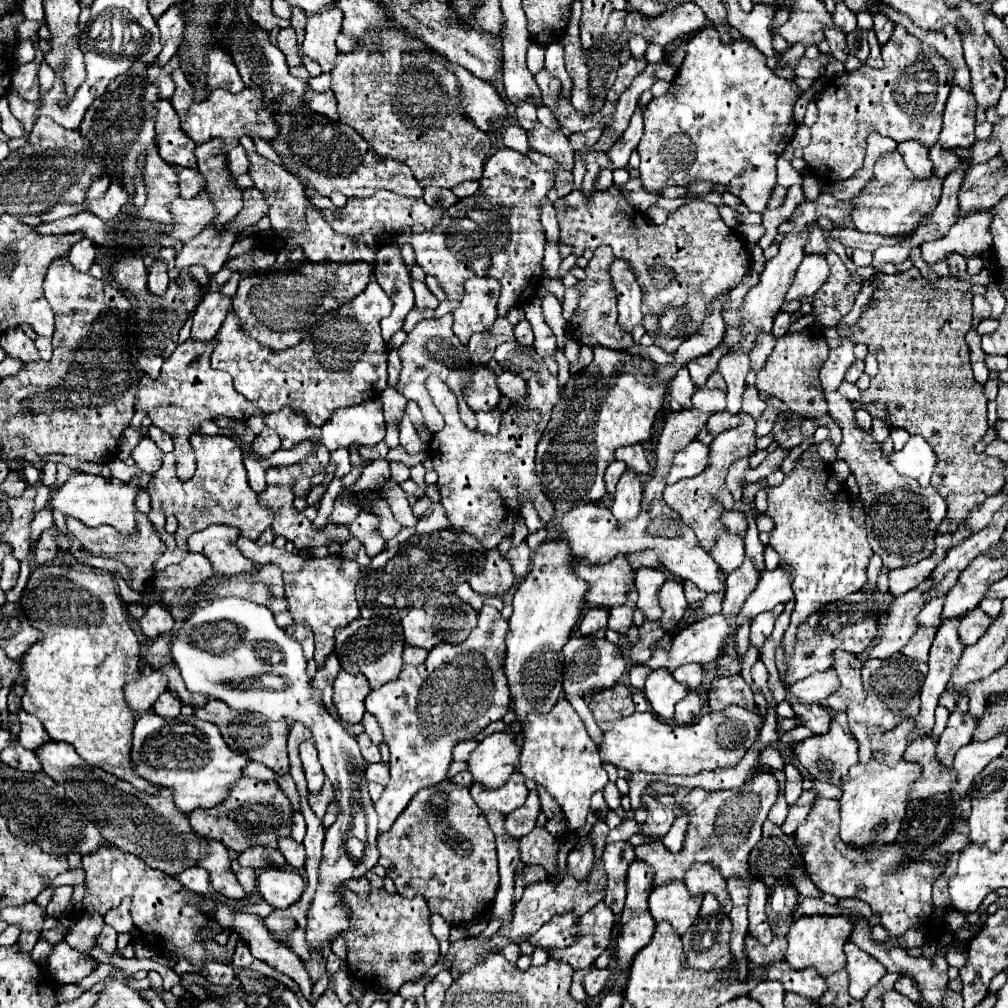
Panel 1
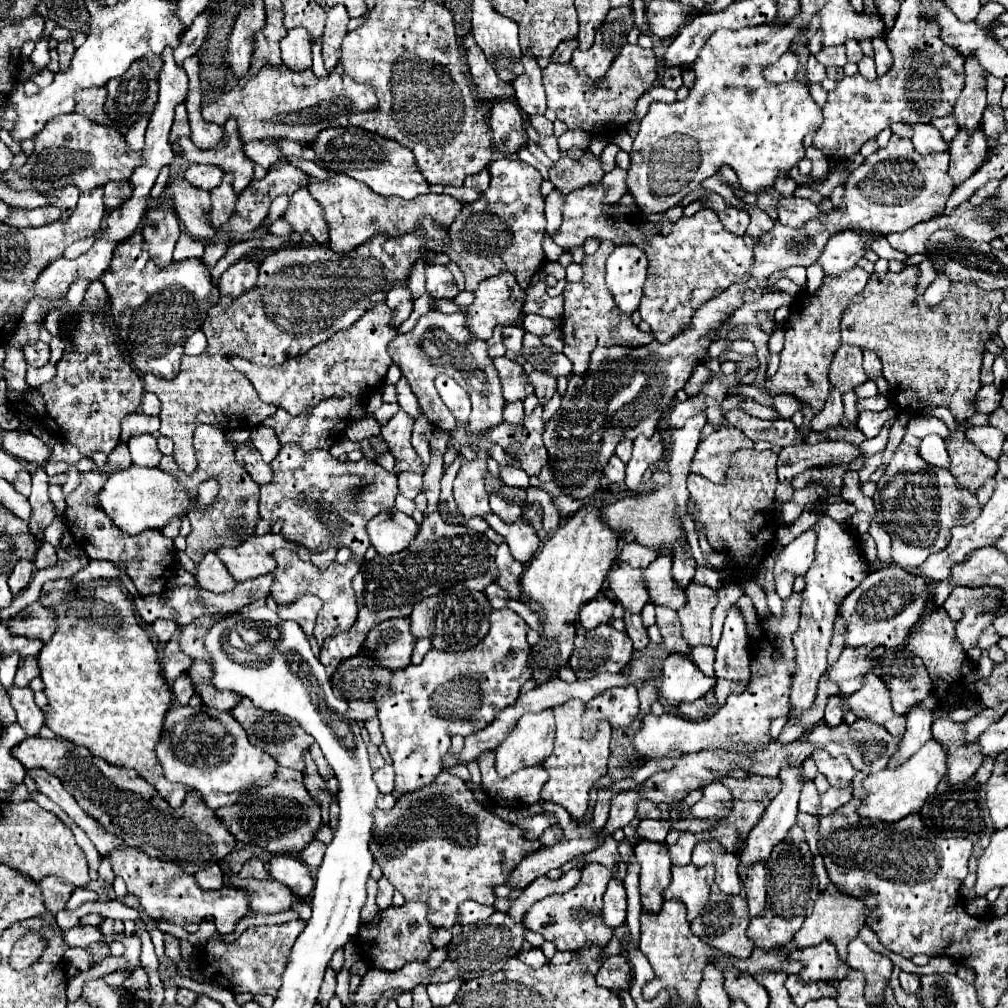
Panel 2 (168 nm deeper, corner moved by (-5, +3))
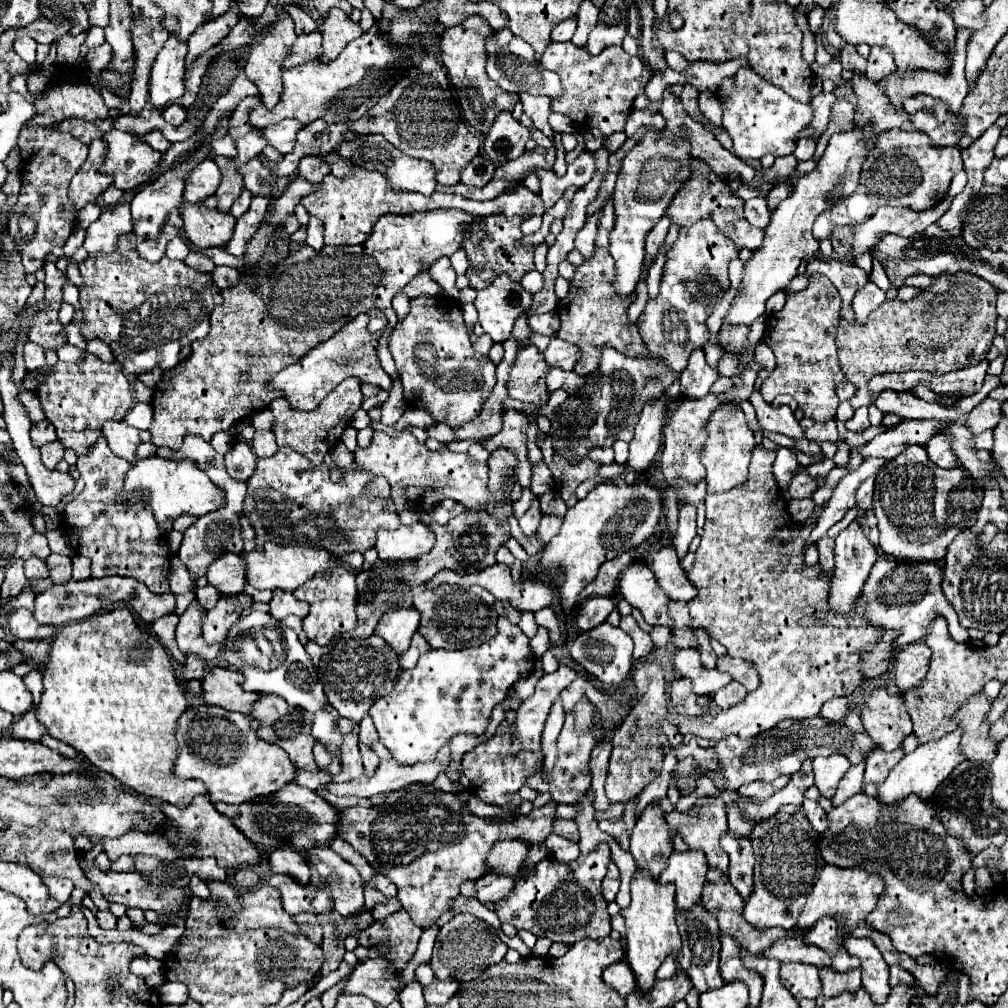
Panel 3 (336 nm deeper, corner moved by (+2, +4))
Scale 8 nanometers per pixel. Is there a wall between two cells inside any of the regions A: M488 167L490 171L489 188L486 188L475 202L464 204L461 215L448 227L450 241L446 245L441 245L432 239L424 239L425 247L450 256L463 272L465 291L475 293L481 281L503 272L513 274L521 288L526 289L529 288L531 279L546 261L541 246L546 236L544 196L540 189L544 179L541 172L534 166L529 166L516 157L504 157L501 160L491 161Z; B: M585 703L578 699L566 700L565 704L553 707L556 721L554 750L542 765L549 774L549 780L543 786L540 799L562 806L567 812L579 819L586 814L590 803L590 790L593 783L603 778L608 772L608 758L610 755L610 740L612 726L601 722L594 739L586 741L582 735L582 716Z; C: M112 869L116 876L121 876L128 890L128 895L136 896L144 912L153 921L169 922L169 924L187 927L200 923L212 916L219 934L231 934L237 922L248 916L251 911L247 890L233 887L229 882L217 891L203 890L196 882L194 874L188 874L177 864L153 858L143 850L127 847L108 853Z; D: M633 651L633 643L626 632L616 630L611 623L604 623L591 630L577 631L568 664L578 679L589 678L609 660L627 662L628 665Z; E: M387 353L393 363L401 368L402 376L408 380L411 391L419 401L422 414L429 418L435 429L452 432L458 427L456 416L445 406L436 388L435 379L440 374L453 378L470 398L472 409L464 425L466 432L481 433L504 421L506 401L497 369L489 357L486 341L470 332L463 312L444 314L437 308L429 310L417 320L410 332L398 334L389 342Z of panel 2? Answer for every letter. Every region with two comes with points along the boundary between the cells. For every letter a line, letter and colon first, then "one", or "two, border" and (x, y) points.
A: one
B: one
C: one
D: one
E: one

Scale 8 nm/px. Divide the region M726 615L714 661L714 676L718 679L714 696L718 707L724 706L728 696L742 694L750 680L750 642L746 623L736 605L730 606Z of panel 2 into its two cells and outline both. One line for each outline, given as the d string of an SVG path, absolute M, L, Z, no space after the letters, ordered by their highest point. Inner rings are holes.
M730 606L726 613L721 641L716 646L714 676L734 681L750 680L750 642L740 610Z
M718 679L714 686L714 696L717 698L718 707L724 706L726 699L730 695L742 694L748 686L748 681L734 681L727 679Z

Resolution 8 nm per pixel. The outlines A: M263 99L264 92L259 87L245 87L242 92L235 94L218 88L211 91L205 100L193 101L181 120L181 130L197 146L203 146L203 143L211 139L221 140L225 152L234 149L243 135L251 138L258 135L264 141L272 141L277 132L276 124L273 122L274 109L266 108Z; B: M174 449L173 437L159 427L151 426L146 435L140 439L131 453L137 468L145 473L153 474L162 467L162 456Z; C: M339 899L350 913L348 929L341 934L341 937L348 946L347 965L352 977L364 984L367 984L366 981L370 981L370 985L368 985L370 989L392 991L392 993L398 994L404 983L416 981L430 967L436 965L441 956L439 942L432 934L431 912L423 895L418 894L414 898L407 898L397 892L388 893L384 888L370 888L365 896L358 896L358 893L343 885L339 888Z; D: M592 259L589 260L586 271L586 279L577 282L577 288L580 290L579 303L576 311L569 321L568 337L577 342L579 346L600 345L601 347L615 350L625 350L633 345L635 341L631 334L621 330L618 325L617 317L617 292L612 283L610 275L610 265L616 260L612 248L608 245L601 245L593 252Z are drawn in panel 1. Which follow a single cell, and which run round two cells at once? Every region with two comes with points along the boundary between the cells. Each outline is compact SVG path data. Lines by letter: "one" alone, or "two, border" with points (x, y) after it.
A: one
B: two, border (146, 435), (155, 444), (164, 454)
C: one
D: one

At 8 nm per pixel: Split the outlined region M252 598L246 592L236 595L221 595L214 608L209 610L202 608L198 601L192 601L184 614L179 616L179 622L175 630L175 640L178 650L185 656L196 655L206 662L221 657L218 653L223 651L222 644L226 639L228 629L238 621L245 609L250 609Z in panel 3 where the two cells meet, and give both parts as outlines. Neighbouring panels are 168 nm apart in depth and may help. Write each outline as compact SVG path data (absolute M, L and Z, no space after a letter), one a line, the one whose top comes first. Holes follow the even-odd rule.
M246 592L236 595L221 595L214 608L203 615L202 638L207 645L223 644L228 629L238 621L245 609L250 609L252 598Z
M192 601L184 614L179 616L175 630L175 640L178 650L185 656L196 655L206 662L221 657L221 644L207 645L202 638L201 624L207 609L202 608L198 601Z

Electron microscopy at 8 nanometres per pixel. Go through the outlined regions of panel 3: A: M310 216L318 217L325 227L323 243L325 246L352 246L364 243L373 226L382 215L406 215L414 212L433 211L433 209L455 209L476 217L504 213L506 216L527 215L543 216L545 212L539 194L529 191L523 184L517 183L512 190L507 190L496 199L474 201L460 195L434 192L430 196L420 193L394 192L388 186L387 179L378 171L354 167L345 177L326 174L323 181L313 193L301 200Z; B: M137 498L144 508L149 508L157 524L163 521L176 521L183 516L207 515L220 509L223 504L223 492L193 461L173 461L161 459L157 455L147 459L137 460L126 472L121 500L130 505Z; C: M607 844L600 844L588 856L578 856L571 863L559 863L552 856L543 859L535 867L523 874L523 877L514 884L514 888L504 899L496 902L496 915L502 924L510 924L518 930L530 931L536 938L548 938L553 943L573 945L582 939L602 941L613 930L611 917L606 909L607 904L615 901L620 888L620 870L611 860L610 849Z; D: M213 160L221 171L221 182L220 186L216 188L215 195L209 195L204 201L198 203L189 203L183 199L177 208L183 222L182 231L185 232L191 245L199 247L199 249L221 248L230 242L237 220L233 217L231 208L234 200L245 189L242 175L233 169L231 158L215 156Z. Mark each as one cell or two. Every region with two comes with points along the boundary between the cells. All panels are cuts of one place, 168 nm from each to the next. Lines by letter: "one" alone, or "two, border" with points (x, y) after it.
A: one
B: one
C: two, border (611, 860), (607, 864), (605, 874), (600, 883), (601, 895), (607, 903)
D: two, border (215, 195), (216, 207), (221, 212), (231, 213)

